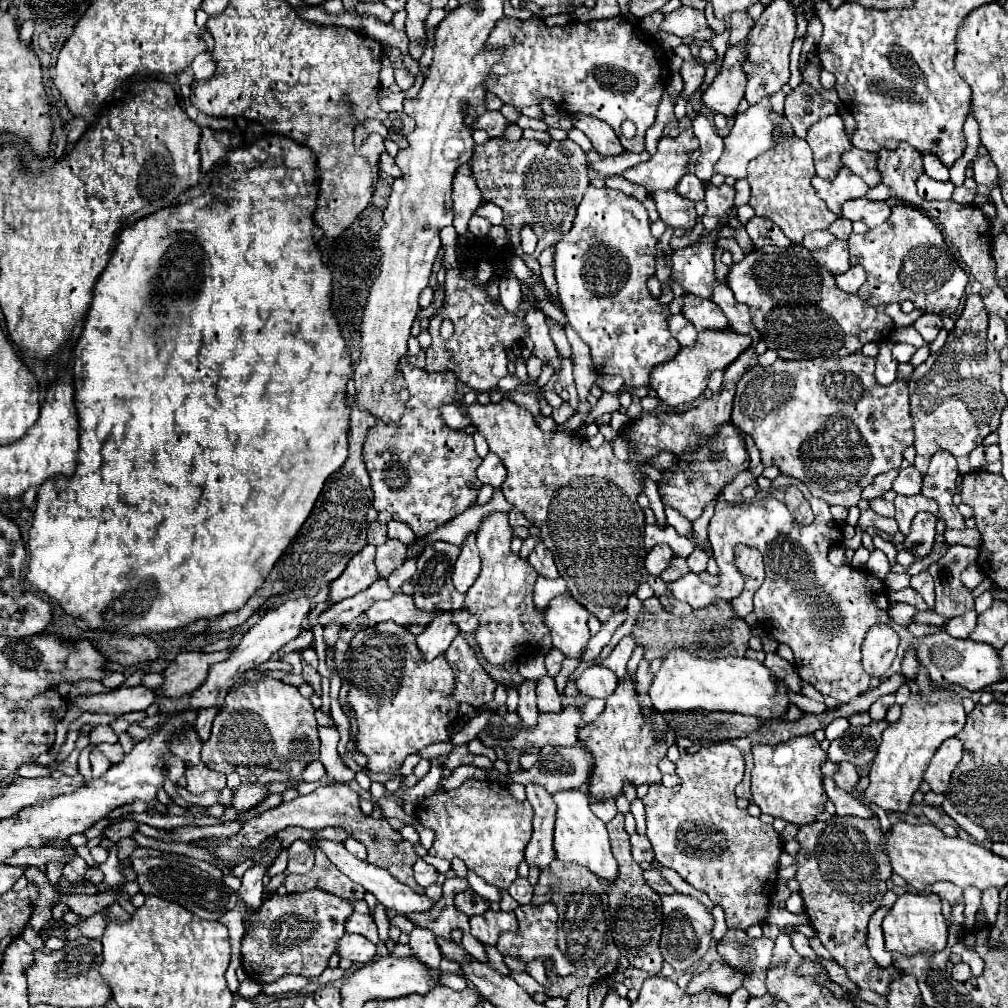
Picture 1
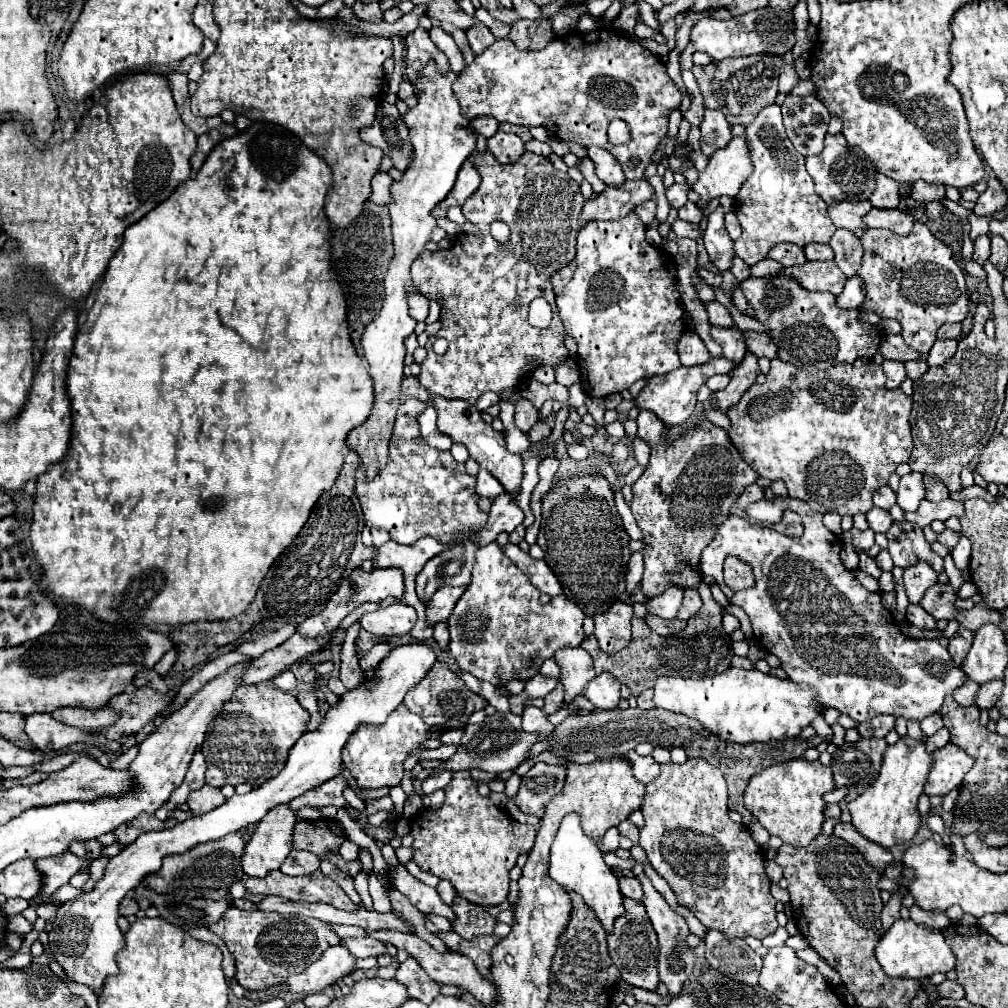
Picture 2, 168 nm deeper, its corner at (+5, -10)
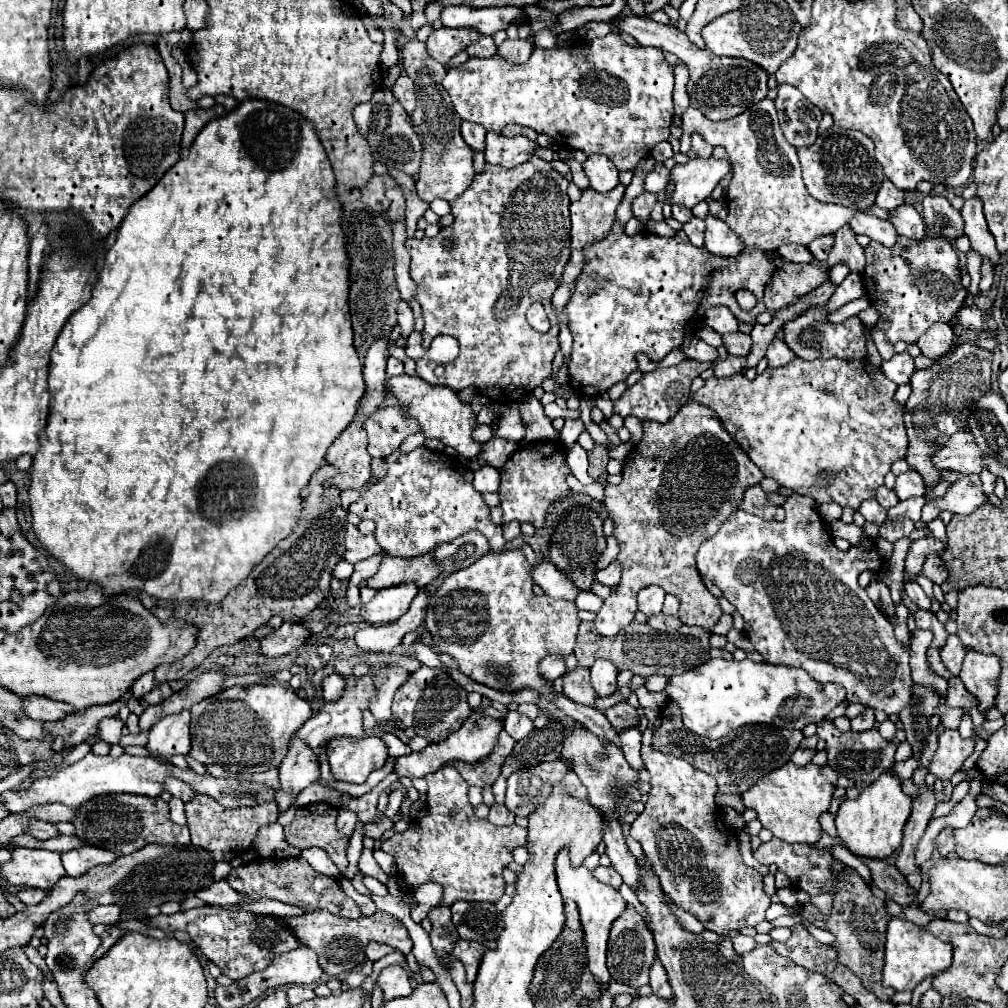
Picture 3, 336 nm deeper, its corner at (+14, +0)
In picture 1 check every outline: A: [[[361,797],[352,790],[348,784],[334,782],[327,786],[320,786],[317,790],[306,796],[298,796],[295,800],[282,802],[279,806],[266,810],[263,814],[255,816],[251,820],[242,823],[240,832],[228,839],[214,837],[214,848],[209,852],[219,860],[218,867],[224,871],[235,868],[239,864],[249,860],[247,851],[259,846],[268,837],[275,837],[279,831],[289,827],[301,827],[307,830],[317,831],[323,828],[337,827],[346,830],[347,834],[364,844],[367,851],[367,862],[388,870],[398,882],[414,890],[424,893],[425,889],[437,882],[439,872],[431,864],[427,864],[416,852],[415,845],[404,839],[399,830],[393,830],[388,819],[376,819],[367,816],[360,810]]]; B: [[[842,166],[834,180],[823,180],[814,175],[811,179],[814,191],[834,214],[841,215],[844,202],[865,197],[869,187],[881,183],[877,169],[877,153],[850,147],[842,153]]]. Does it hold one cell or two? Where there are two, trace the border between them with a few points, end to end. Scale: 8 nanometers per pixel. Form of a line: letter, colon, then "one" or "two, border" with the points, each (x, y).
A: two, border (420, 859), (411, 868), (414, 879), (425, 888)
B: two, border (842, 165), (851, 169), (869, 186)

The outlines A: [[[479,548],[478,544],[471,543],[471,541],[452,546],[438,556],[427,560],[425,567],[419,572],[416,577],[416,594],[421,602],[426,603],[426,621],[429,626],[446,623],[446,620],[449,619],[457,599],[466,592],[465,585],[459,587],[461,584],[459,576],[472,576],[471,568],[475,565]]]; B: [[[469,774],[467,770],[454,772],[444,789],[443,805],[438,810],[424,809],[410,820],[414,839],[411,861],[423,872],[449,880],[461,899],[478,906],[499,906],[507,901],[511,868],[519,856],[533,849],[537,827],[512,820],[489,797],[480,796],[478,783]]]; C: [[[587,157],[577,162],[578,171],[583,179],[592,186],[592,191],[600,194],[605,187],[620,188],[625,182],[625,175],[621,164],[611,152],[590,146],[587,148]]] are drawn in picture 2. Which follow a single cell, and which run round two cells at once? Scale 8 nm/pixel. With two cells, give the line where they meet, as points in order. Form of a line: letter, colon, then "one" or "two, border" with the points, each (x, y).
A: two, border (458, 587), (441, 586), (427, 603)
B: one
C: two, border (587, 157), (593, 163), (594, 173), (606, 186)

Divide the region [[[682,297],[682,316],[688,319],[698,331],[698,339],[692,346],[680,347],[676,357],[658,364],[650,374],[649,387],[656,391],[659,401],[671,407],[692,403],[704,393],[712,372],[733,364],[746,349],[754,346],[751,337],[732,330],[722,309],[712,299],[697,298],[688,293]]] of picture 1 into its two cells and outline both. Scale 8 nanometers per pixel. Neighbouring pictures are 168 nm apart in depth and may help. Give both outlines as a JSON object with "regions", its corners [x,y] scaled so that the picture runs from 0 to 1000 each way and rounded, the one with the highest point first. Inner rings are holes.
{"regions":[[[[683,291],[677,295],[677,313],[683,316],[690,327],[718,327],[724,324],[720,313],[706,297],[691,296]]],[[[725,324],[718,327],[693,327],[692,336],[687,343],[675,344],[671,354],[664,359],[653,361],[645,371],[644,384],[651,388],[654,398],[666,404],[687,400],[698,390],[706,369],[727,361],[740,346],[748,343],[745,334],[733,331]]]]}

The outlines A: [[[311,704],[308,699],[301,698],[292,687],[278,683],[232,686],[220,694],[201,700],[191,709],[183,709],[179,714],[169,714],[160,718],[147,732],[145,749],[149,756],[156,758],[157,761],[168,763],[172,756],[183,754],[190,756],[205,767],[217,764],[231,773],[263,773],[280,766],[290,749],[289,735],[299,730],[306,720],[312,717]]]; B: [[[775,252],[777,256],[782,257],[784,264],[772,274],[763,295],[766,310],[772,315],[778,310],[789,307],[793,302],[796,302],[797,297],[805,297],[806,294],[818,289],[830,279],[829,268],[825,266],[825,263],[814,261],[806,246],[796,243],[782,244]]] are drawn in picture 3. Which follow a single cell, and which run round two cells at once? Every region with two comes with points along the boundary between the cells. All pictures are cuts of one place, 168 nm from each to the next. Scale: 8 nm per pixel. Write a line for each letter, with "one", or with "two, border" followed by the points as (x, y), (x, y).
A: two, border (191, 709), (189, 723), (190, 747), (187, 754)
B: two, border (784, 261), (799, 262), (814, 261)

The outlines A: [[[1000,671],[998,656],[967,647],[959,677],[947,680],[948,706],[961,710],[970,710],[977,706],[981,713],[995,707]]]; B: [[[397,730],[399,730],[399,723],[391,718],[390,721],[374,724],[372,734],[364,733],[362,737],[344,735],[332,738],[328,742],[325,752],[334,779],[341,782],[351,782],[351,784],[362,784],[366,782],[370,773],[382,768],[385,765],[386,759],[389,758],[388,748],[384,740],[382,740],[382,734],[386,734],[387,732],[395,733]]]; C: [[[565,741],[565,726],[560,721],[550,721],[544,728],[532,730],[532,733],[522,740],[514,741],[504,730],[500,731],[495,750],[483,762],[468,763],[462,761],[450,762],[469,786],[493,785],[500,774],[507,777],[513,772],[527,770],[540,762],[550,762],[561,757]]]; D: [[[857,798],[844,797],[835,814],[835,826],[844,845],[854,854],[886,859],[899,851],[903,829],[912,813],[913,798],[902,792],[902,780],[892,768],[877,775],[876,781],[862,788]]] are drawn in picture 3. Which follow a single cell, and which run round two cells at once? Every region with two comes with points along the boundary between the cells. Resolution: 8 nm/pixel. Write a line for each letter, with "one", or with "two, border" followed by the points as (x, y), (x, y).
A: two, border (959, 676), (963, 685), (975, 695), (978, 701), (977, 706)
B: one
C: two, border (515, 741), (507, 758), (501, 765), (501, 773)
D: one

